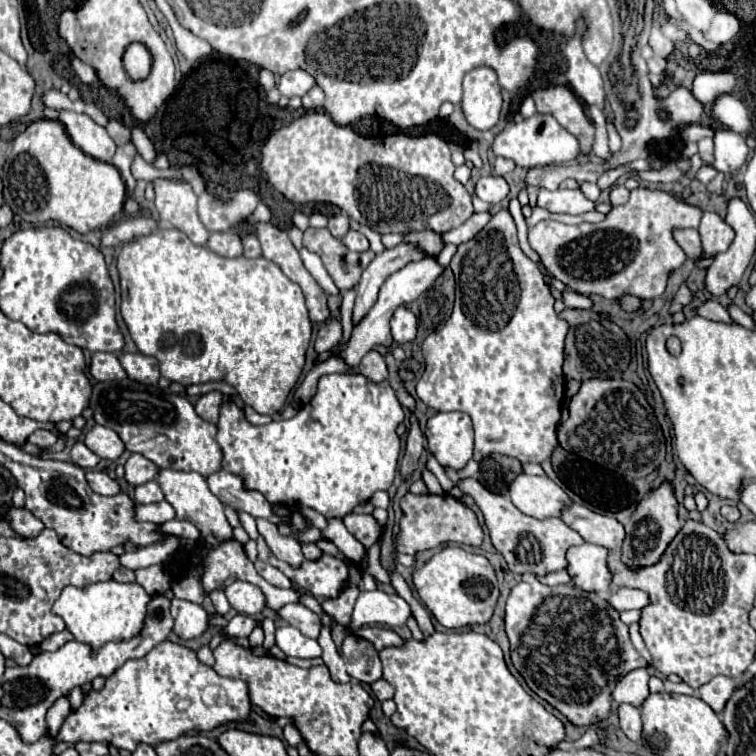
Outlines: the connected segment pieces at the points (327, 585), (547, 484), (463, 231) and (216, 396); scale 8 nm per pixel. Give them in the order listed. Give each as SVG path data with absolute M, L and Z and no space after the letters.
M258 538L258 558L282 570L294 582L294 586L300 586L318 600L340 596L350 576L348 566L358 568L358 562L354 560L336 558L330 554L322 554L318 560L304 560L298 568L292 568L290 564L278 560L262 538Z
M520 474L510 484L510 496L518 510L538 520L560 516L572 504L570 496L548 476Z
M474 212L462 226L458 226L450 232L444 232L442 242L444 244L456 244L456 246L462 242L468 242L486 226L488 220L490 220L490 212Z
M212 390L212 392L204 394L204 396L200 396L194 408L196 408L196 414L198 414L200 418L204 418L206 422L216 424L216 422L218 422L220 404L222 404L222 394L220 394L218 390Z

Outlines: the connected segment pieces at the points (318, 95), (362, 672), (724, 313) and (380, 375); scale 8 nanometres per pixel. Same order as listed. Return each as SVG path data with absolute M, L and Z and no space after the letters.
M318 86L310 88L310 92L306 96L302 96L302 104L304 104L306 110L318 110L318 108L322 108L322 104L324 104L324 92L322 92L322 88L318 88Z
M348 634L342 644L342 656L348 664L348 674L358 682L372 684L382 678L380 658L370 642L360 640L354 634Z
M716 300L704 302L696 312L698 312L702 318L708 318L708 320L716 320L716 322L724 322L724 324L734 324L734 320L730 318L728 310L726 310L720 302L716 302Z
M370 350L370 352L362 358L362 362L360 362L360 366L358 366L358 372L364 374L364 376L368 376L368 378L374 380L374 382L382 382L382 380L388 378L386 360L384 360L384 356L382 356L380 352L376 352L376 350Z

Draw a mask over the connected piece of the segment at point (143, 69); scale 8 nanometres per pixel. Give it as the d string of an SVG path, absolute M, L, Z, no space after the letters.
M130 44L124 52L124 66L132 80L144 80L152 68L152 56L144 44Z

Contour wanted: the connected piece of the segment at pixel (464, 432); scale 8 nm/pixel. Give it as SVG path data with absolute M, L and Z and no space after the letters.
M442 412L426 422L428 450L444 468L462 470L472 458L472 420L464 412Z

